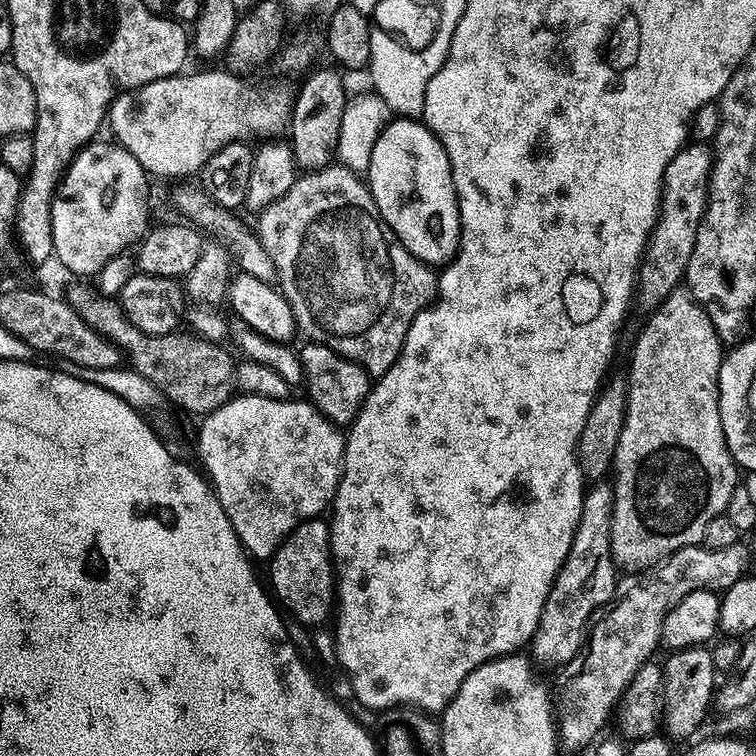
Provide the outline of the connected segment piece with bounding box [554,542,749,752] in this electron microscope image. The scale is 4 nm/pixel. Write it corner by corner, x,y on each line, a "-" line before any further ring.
737,542
734,546
726,546
726,550
710,550
700,544
691,544
670,553
666,559
642,572
621,575
616,582
616,595
597,611
578,654
574,654
574,658
570,658
570,662
555,673
554,721
559,747
563,751
565,748
568,752
580,752
601,735
599,732
603,730
604,723
613,719
614,709
619,705
620,697
628,688
629,681
643,664
649,663
655,657
652,655
656,648
661,647
660,635
666,614
674,606
678,606
678,602
686,598
686,594
694,594
694,590
710,590
723,594
748,571
748,548
744,542

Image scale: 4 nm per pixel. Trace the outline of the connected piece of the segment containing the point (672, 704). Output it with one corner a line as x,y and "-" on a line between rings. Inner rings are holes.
708,646
684,648
681,652
672,652
669,657
662,664
662,728
673,741
679,742
699,730
708,707
713,707
714,693
718,688
718,669
712,657
712,648

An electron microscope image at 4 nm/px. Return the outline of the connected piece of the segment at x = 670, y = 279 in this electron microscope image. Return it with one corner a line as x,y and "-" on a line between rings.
688,142
674,154
674,158
670,158
670,166
666,166
660,190
660,210
644,246
634,285
635,303
640,303
644,310
658,307
670,293
677,291
679,284
676,283
684,280
690,254
694,254
694,238
708,201
708,177
713,159
713,149
707,143

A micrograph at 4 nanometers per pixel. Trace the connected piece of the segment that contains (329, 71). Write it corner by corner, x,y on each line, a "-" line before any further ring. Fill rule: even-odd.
335,67
332,68
320,68
317,72
309,71
307,73
309,76
304,80
304,85
301,88
299,86
295,93
295,104
290,125
290,137
292,136
290,147
296,159
297,169
304,172
317,172
320,168
329,167
337,159
338,130
342,130
342,114
346,110
350,96
349,93
344,93
344,80
339,76
341,73

